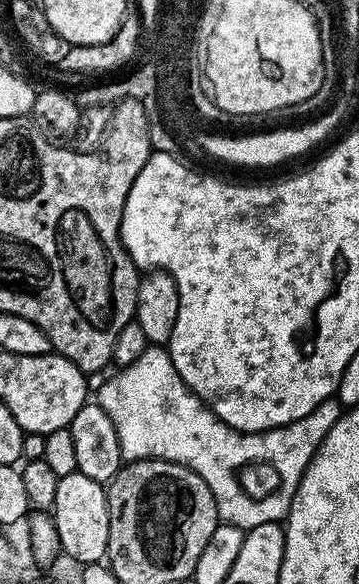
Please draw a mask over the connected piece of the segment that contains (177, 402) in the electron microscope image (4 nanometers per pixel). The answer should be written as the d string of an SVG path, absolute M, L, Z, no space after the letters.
M147 345L144 352L140 352L140 356L136 356L136 360L132 360L132 364L121 367L102 387L98 390L97 405L104 408L104 412L108 412L108 420L112 420L112 424L116 428L116 436L120 440L120 448L122 449L122 457L126 460L137 460L139 458L162 458L165 462L178 462L181 466L187 466L192 472L196 472L196 476L200 476L200 480L204 480L204 484L208 484L208 488L212 492L212 496L216 500L216 508L218 509L219 519L225 525L238 526L245 532L256 528L256 524L268 524L269 522L281 523L285 519L286 514L290 511L290 505L294 499L294 493L298 487L298 481L304 476L304 472L308 468L308 464L314 459L314 453L322 446L323 440L328 436L328 432L338 422L340 417L340 406L337 401L331 400L321 402L312 412L308 412L308 416L304 416L300 420L290 422L287 426L276 426L273 430L259 430L257 434L247 434L240 430L233 430L228 424L224 424L206 403L201 402L198 397L191 392L188 384L184 384L184 380L180 376L180 372L176 372L176 364L172 364L170 352L166 346Z

